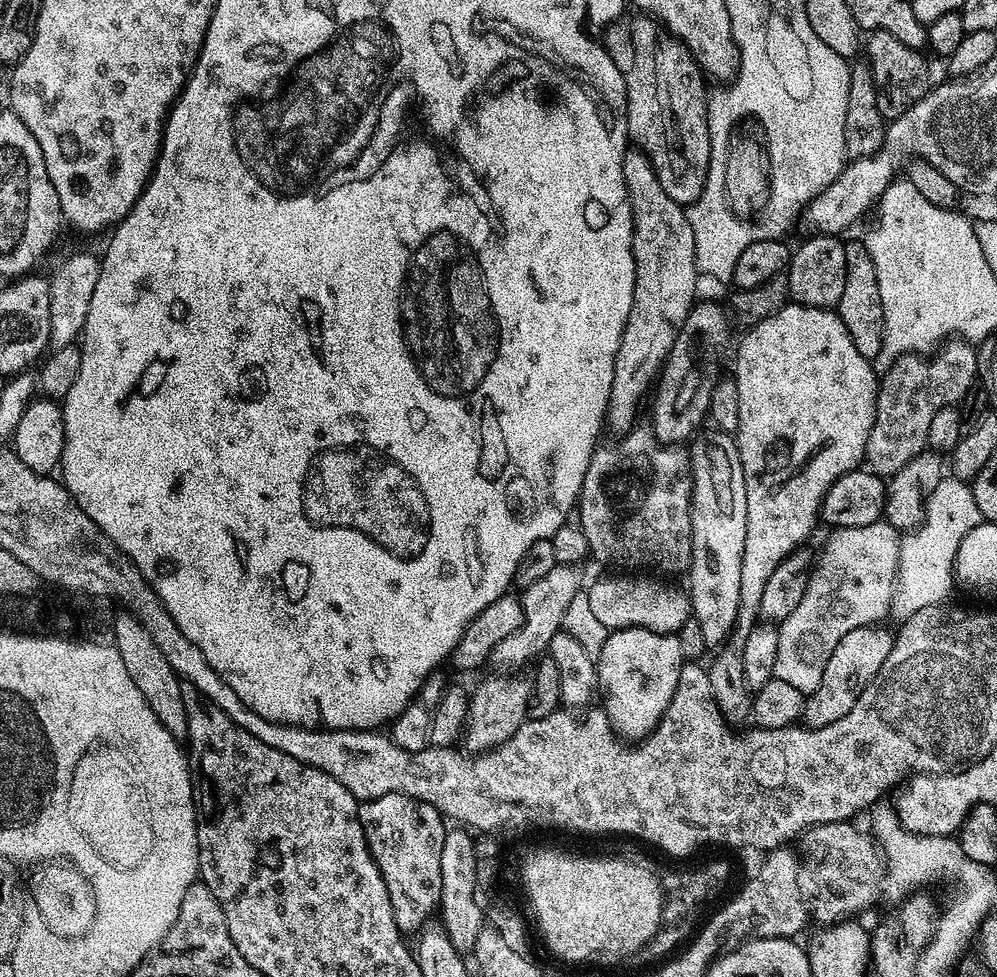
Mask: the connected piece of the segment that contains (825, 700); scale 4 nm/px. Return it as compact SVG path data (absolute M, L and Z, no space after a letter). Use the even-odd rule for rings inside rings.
M884 626L850 630L850 634L846 634L838 646L834 646L834 654L830 654L830 662L826 662L826 674L822 674L818 690L807 693L803 727L821 728L830 726L830 722L838 722L838 718L846 718L846 714L854 710L854 702L858 702L862 690L866 690L868 683L882 670L882 662L886 662L890 654L893 639L893 633L888 633Z

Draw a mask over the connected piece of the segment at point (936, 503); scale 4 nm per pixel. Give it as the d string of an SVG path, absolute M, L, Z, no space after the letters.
M959 478L940 480L928 499L923 524L900 541L900 570L896 577L896 593L892 596L891 619L903 622L926 606L947 601L954 589L950 566L955 565L958 546L962 546L960 528L968 528L968 520L981 520L978 506L972 501L971 487Z

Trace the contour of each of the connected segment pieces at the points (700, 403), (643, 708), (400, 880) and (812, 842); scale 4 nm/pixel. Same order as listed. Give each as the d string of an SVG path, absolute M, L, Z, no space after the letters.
M701 299L693 303L686 322L679 331L674 346L661 367L652 396L652 421L650 427L661 444L679 445L693 432L696 425L705 423L710 398L716 384L722 379L720 355L732 340L733 321L727 307L715 304L712 300Z
M618 628L609 631L606 646L602 646L600 655L595 657L596 679L599 691L604 692L602 707L608 714L608 720L617 736L628 742L639 742L650 735L658 726L666 706L670 706L670 698L674 698L674 690L678 686L682 657L678 638L667 632L651 632L645 628Z
M391 792L363 801L360 821L370 854L386 882L386 894L390 894L390 906L394 906L396 925L401 933L419 933L424 921L440 906L445 817L424 800L415 800L405 792Z
M855 823L819 824L810 828L799 837L799 851L802 853L800 865L799 886L804 903L813 921L817 920L820 926L839 924L840 921L859 917L859 912L864 912L876 899L881 899L884 891L884 853L880 845L867 831L859 832Z

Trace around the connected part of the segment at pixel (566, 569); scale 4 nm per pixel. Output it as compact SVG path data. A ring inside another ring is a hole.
M557 563L550 574L538 578L529 588L523 589L522 599L524 602L524 624L510 638L503 642L498 642L496 651L492 653L491 663L495 664L520 664L523 660L531 661L539 657L548 647L548 643L554 638L554 634L561 631L566 606L570 606L570 601L582 590L580 584L579 567L570 564Z

